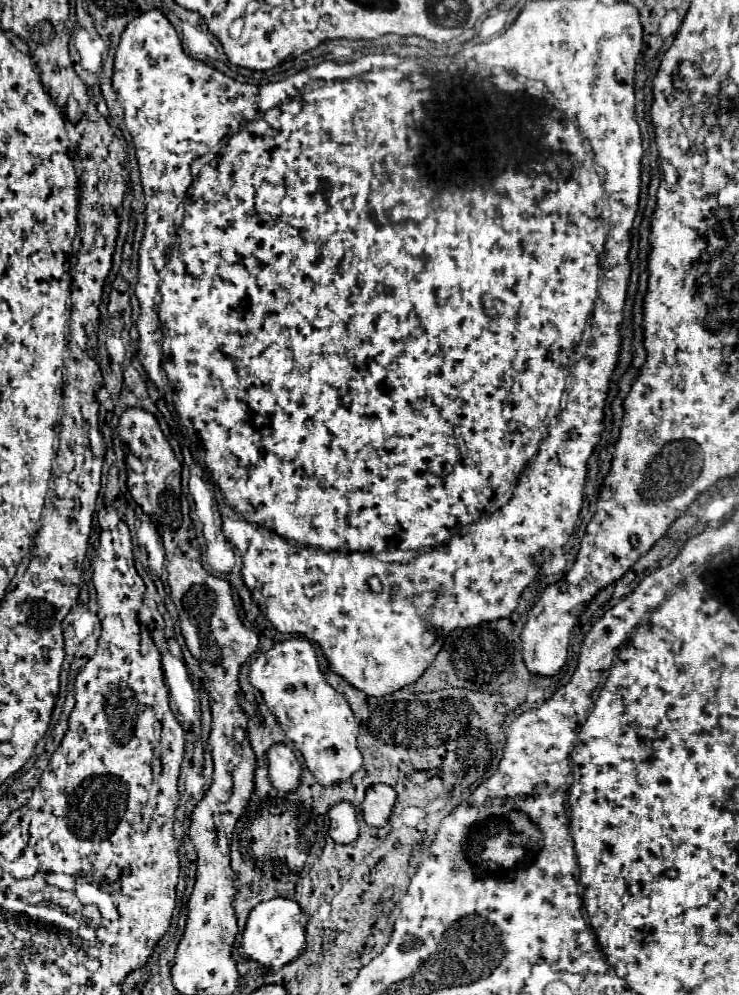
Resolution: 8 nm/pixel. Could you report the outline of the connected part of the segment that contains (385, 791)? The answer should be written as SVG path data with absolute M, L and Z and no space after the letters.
M379 783L379 785L373 785L371 789L367 789L365 801L363 801L365 823L373 825L373 827L385 827L391 817L395 801L397 801L397 793L389 785Z

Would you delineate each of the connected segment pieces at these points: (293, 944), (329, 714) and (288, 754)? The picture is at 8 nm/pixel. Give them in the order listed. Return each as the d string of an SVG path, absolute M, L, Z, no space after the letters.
M277 897L271 901L259 903L249 913L249 919L241 937L241 945L239 945L239 953L247 959L259 961L265 967L265 971L277 971L285 963L291 963L297 955L303 953L303 947L305 947L305 929L295 919L299 913L301 913L301 907L291 899Z
M293 637L283 643L275 643L267 653L261 653L251 663L249 681L261 691L285 735L301 751L307 769L313 773L317 783L343 783L361 769L363 757L357 747L359 725L347 699L327 683L319 669L315 649L307 639Z
M273 745L269 749L269 779L279 793L297 791L301 783L301 763L289 747Z

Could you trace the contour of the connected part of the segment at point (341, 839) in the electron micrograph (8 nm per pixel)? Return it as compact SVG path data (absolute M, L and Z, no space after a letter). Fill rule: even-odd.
M341 801L329 811L329 835L335 843L353 843L359 837L357 825L357 811L351 803Z

